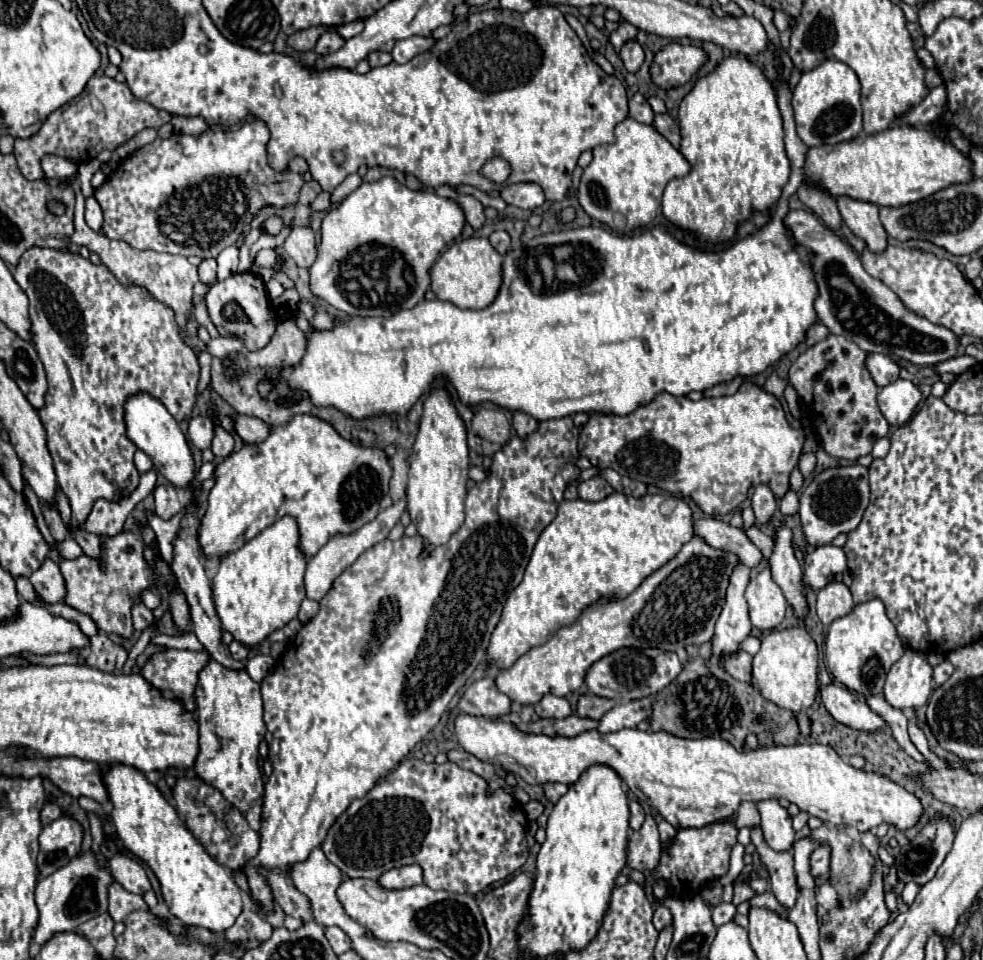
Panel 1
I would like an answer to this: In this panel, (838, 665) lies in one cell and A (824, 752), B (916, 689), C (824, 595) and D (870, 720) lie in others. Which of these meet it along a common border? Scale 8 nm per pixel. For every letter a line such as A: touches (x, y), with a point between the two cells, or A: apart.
A: apart
B: touches (888, 671)
C: touches (840, 617)
D: touches (849, 689)

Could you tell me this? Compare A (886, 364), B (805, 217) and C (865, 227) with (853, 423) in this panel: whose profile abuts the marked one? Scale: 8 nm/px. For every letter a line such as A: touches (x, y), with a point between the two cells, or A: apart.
A: touches (869, 372)
B: touches (850, 340)
C: apart

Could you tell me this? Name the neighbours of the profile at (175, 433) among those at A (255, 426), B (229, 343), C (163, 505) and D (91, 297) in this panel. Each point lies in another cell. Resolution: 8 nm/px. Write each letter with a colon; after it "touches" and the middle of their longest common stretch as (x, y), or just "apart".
A: apart
B: apart
C: touches (174, 486)
D: touches (153, 397)

